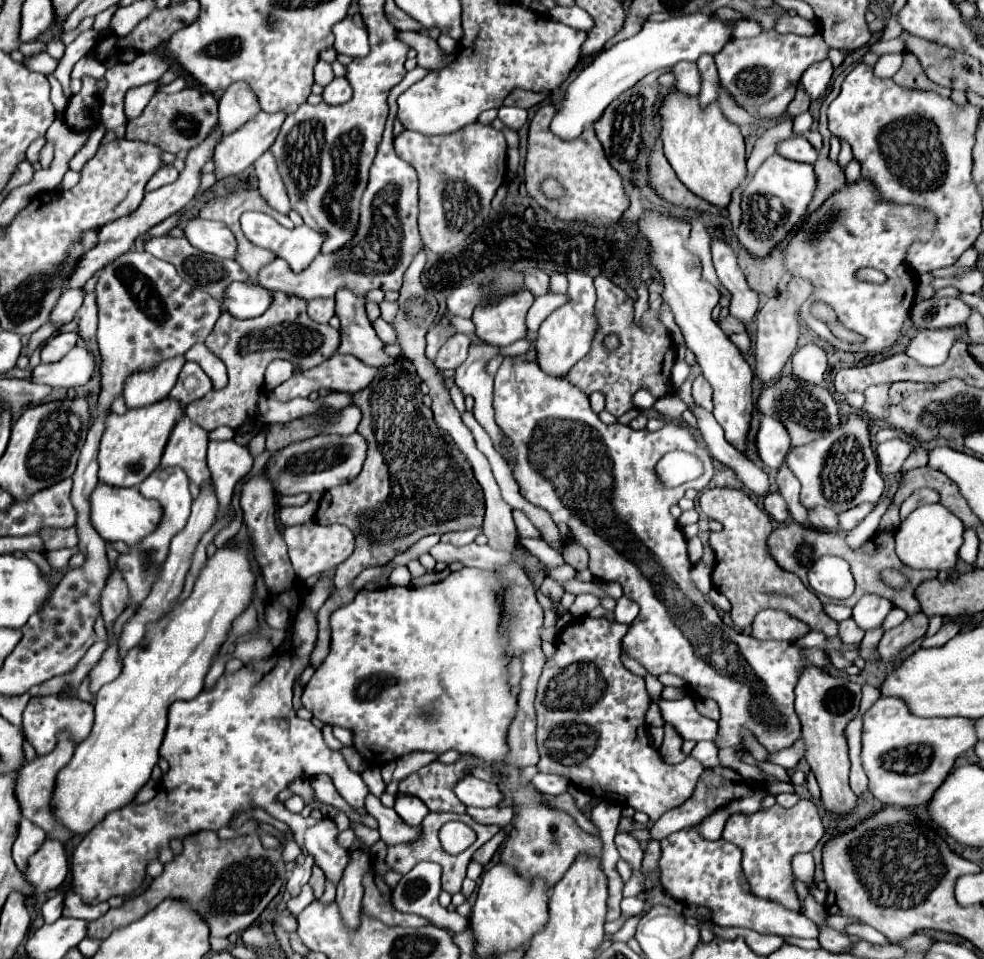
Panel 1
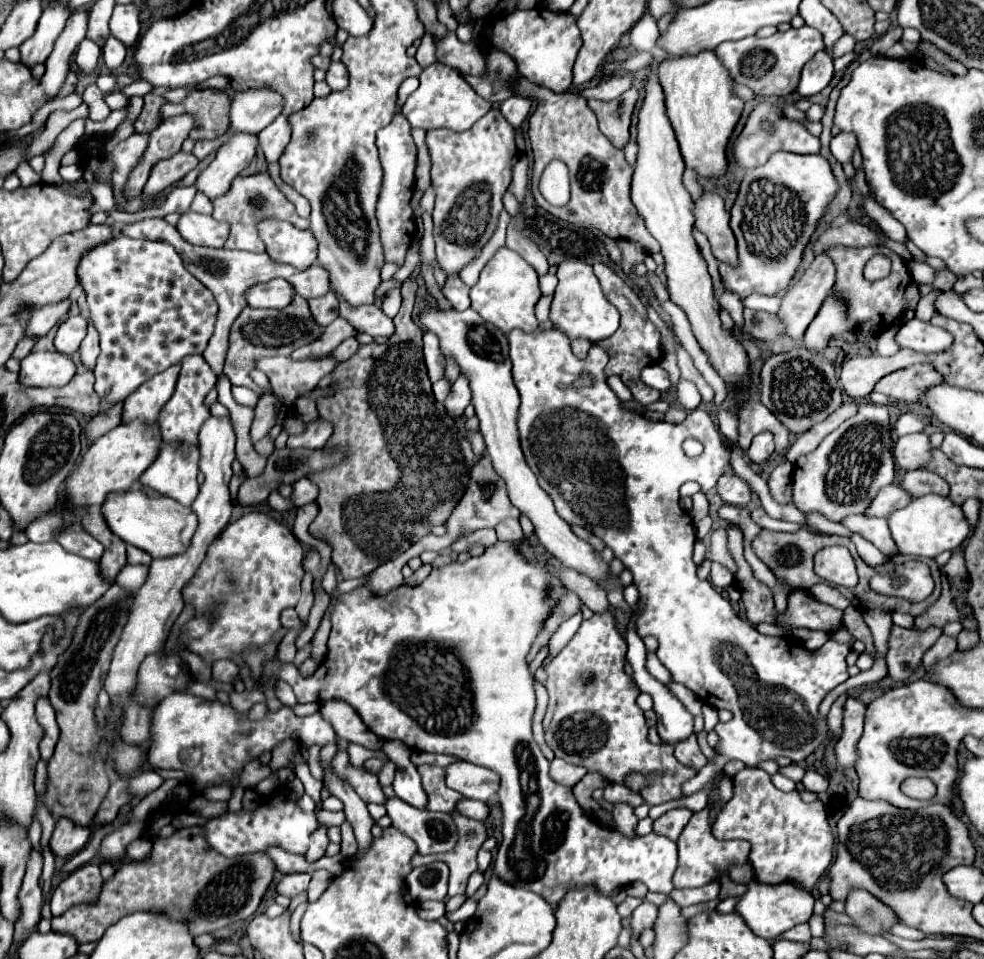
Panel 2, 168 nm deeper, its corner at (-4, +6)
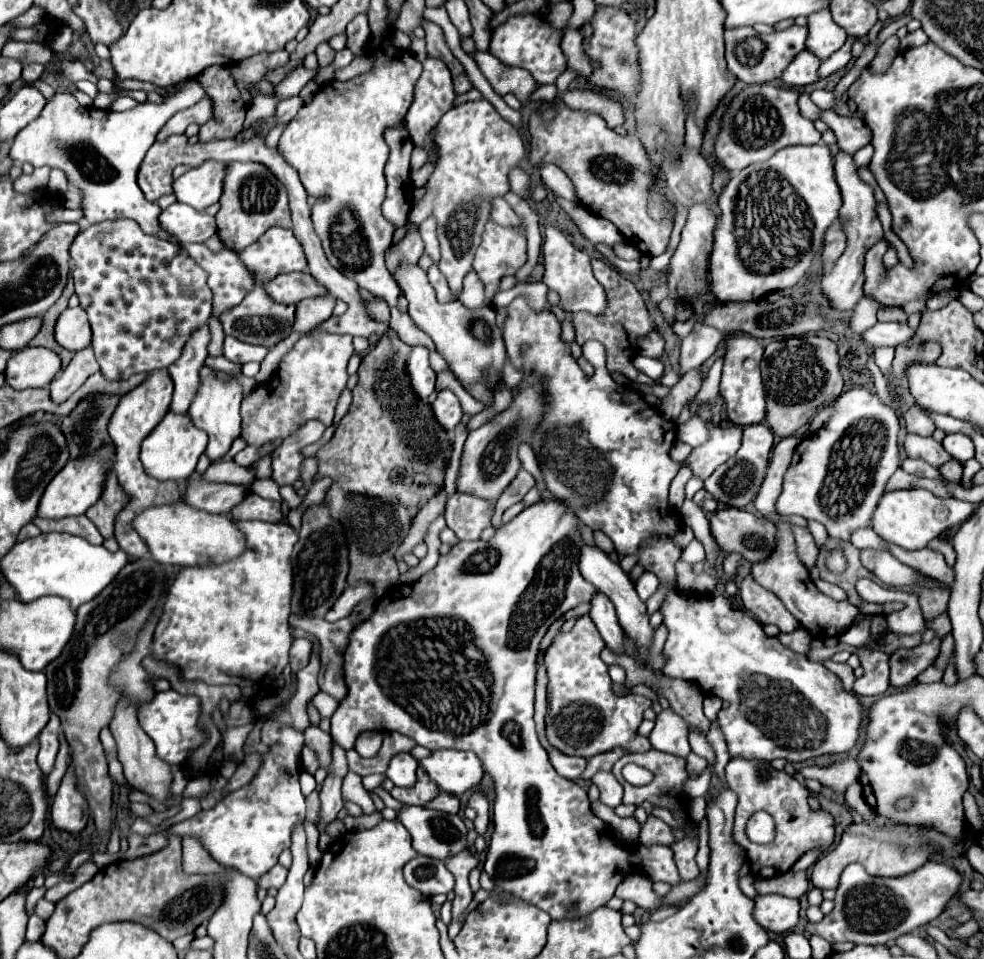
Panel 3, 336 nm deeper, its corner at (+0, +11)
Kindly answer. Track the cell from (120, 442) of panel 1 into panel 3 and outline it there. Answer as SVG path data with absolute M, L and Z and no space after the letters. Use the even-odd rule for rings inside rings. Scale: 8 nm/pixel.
M103 446L99 448L99 452L91 456L69 460L65 468L47 484L41 496L39 508L37 508L37 516L39 518L67 518L67 516L85 514L87 508L95 504L95 500L99 500L109 468L113 468L113 446Z

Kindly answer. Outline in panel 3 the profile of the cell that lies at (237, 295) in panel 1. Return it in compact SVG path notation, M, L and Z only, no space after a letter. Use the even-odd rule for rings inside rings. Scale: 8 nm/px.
M291 272L277 276L267 284L263 284L263 288L275 302L281 304L297 304L303 298L329 294L327 288L323 288L309 272Z

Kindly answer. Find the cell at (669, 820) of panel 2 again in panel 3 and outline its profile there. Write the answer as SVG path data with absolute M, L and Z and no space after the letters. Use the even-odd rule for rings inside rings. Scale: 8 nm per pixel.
M649 816L639 832L639 844L643 846L653 846L653 844L671 846L673 842L675 842L675 836L671 834L671 828L655 816Z

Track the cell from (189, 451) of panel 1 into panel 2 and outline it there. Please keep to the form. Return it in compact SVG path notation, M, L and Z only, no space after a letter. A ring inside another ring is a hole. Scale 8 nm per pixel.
M191 355L181 361L177 389L159 413L159 429L165 443L199 445L199 429L203 427L203 421L209 417L209 411L205 409L203 399L215 387L215 383L217 383L217 375L213 373L213 369L207 365L207 361L201 355Z

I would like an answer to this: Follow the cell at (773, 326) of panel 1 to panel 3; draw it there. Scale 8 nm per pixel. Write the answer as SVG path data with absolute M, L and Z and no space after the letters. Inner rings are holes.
M837 218L837 220L829 226L829 230L827 230L827 234L825 234L825 244L823 244L823 254L821 254L821 256L823 256L823 262L825 262L827 268L831 268L831 266L835 264L835 260L843 254L845 246L847 246L847 236L845 236L845 232L843 232L841 220Z

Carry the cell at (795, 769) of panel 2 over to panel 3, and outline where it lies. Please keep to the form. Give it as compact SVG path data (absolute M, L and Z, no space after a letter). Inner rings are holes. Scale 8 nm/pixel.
M853 756L853 758L837 760L835 764L825 766L825 768L819 768L819 766L803 768L801 776L803 778L815 778L823 786L827 786L835 792L845 792L847 786L859 782L859 760Z

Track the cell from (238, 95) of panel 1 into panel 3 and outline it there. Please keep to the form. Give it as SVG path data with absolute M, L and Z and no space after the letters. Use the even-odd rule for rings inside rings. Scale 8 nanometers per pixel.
M297 66L293 72L289 72L289 74L281 80L281 84L277 84L277 86L273 88L273 92L279 96L279 100L285 100L285 98L289 98L289 96L295 96L295 94L299 94L299 90L301 90L315 74L317 74L317 70L309 70L309 68L305 68L305 66Z

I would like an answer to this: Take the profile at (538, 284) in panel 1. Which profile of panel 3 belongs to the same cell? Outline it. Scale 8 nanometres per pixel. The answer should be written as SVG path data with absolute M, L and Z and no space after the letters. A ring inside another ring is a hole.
M495 198L491 202L491 220L501 226L517 226L519 224L519 216L513 212L513 208L503 198Z

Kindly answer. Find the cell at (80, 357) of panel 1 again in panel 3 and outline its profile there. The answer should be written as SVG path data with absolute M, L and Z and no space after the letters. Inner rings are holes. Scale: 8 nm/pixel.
M25 346L17 350L7 360L5 380L15 390L27 388L47 388L51 380L59 374L61 360L49 348Z

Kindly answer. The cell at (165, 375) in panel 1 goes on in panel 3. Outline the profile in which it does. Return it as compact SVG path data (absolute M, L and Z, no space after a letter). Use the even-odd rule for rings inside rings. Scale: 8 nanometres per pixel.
M155 370L149 374L149 378L139 384L137 388L133 388L129 394L125 394L119 400L119 406L109 422L109 436L115 444L115 476L119 480L119 484L123 486L123 492L127 494L127 504L123 506L123 510L117 514L115 518L115 538L121 546L121 550L125 550L129 556L133 556L135 560L147 556L149 548L147 544L137 536L135 528L131 526L133 518L143 512L145 508L151 506L161 506L161 504L177 504L181 500L181 492L177 488L177 482L167 480L155 480L151 476L147 476L147 472L143 470L143 464L139 460L139 446L143 442L145 436L149 436L149 432L159 424L159 420L163 420L163 416L169 410L171 404L171 394L173 394L173 382L171 376L165 370Z

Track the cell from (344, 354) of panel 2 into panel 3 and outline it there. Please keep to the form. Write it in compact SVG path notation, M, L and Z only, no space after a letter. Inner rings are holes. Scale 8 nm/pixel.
M319 326L307 332L301 340L279 362L277 376L271 384L255 386L241 402L243 416L243 440L251 446L261 446L265 442L285 440L293 436L305 422L321 420L325 426L331 426L335 416L335 406L341 392L347 386L347 362L353 356L351 336L329 334Z

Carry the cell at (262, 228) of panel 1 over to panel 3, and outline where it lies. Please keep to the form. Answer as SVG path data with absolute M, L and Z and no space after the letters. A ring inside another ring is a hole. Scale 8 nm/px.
M269 228L257 242L247 250L237 252L239 260L255 276L257 284L283 274L283 272L305 272L307 260L299 240L287 228Z

